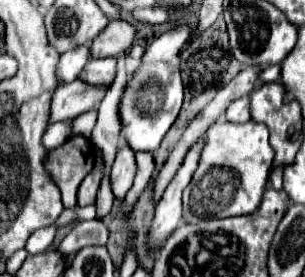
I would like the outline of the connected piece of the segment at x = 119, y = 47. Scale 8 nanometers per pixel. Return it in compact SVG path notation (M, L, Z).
M123 19L111 21L97 39L91 43L91 57L93 59L105 59L105 57L119 57L121 53L127 53L135 39L135 27Z

